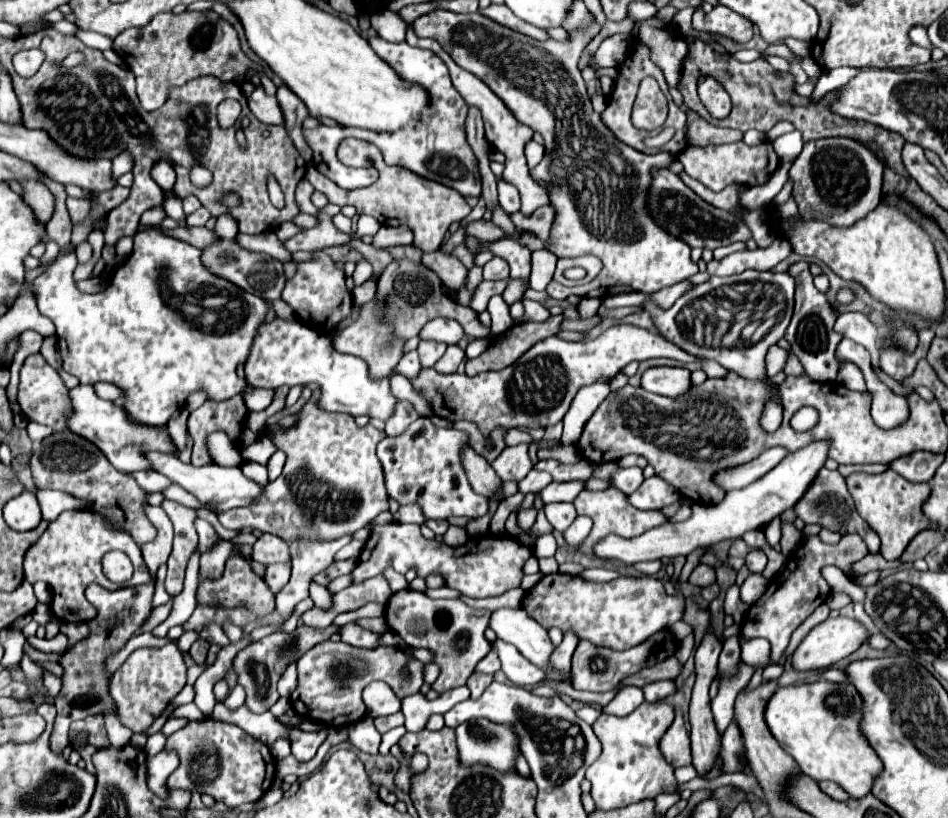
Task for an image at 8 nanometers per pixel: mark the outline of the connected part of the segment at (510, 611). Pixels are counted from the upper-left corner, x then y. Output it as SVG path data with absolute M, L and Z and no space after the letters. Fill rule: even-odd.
M500 608L490 616L490 624L496 632L496 638L518 648L518 652L528 658L532 664L546 670L546 678L560 682L560 676L548 668L548 656L552 654L552 642L548 632L540 628L522 608Z

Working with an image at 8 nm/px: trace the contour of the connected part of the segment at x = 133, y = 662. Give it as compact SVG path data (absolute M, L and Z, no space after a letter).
M174 642L162 648L138 648L110 678L110 694L118 720L134 734L144 734L186 684L186 664Z

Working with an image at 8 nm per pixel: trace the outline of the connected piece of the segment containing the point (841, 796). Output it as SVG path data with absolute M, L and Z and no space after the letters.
M820 782L820 790L834 800L848 800L848 792L844 792L836 782Z

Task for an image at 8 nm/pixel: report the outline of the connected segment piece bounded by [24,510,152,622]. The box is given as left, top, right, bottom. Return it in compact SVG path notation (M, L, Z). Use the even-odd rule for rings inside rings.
M70 510L62 512L46 532L40 536L36 544L32 544L24 558L24 580L42 580L52 588L52 613L60 622L88 622L96 616L96 608L88 604L84 598L84 588L90 582L96 582L108 590L120 588L120 584L112 584L104 574L100 560L110 550L122 550L130 556L134 564L134 576L122 586L142 586L152 582L152 576L142 560L138 544L132 540L128 532L120 532L112 528L102 514L94 510Z

